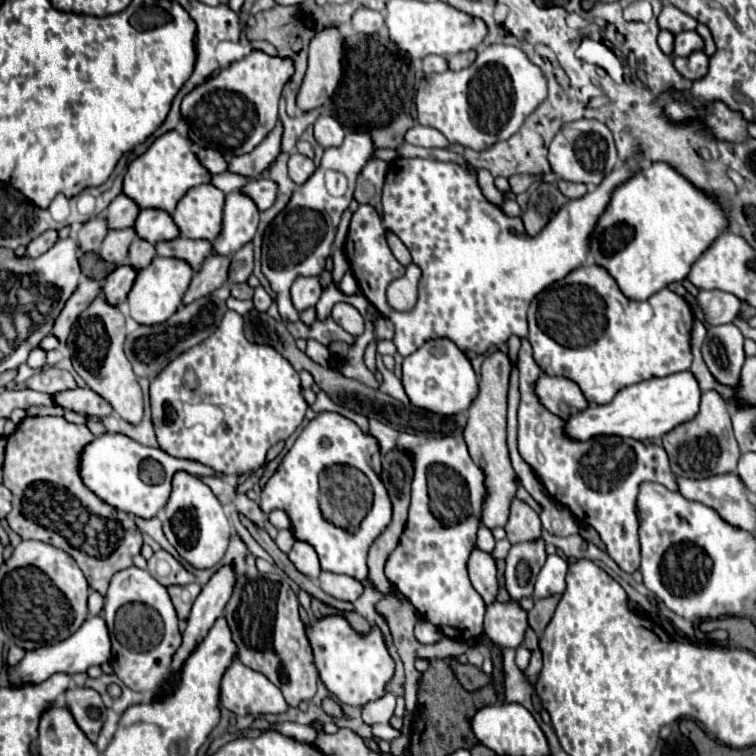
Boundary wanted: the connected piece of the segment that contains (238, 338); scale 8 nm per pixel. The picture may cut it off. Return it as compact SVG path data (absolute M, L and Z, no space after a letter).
M227 311L207 341L179 355L151 381L151 413L159 449L179 459L199 461L225 475L239 477L241 473L261 467L267 451L297 429L305 411L307 403L301 395L299 373L269 345L249 343L243 335L243 317L235 311Z

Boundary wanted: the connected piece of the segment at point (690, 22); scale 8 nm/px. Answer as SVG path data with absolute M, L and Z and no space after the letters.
M665 5L663 11L657 17L659 29L665 29L669 33L681 33L681 31L693 31L697 27L697 21L693 17L689 17L687 13L675 9L673 5Z

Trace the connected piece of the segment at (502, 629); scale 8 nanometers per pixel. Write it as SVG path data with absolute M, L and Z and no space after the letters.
M515 599L507 603L493 603L485 615L485 635L503 649L517 649L525 639L527 613Z

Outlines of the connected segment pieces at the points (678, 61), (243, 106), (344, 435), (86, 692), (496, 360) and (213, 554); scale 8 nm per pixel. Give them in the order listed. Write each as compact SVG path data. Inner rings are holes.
M695 51L689 57L675 57L673 65L675 69L689 81L697 81L707 73L709 57L703 51Z
M251 51L239 63L219 71L215 77L209 77L187 93L181 101L181 117L189 123L195 141L199 139L203 147L223 153L225 159L251 153L275 127L281 89L291 73L291 59Z
M333 411L319 413L315 419L311 419L307 423L307 427L301 431L297 441L293 443L293 447L283 457L277 471L269 477L269 481L261 489L259 507L265 515L269 515L275 509L285 511L291 521L293 537L297 541L309 543L315 549L323 571L343 573L357 581L365 581L367 579L367 563L365 563L367 551L369 551L371 543L379 537L379 533L383 533L391 521L391 499L381 481L379 441L373 435L363 433L357 423L353 423L351 419L347 419L339 413L333 413ZM323 437L329 441L327 447L323 447L323 443L321 443ZM337 463L365 469L365 475L369 477L369 481L375 489L373 507L367 513L367 517L361 521L359 531L355 531L355 533L347 533L345 529L331 525L329 521L323 519L323 515L319 511L319 485L317 485L319 469L325 469L325 465L337 465Z
M75 687L65 691L65 707L71 711L75 723L81 731L95 743L97 735L105 721L107 707L101 701L101 695L87 687Z
M495 351L485 357L481 367L479 395L469 407L469 421L465 427L465 441L471 453L471 459L485 475L485 501L481 523L487 529L495 529L507 523L507 513L511 505L511 497L517 491L517 475L509 461L509 451L505 443L505 417L507 417L507 389L509 389L509 357L505 351Z
M179 471L173 477L173 491L165 507L165 517L167 521L163 523L163 527L169 543L191 567L209 569L223 559L231 539L231 525L223 513L219 499L197 477L185 471Z

